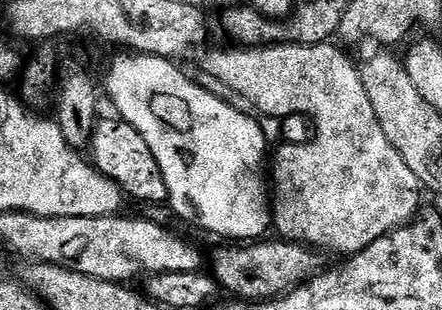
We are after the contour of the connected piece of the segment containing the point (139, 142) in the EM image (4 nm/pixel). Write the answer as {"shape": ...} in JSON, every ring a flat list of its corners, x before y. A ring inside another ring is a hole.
{"shape":[[99,120,94,128,94,137,88,148,94,168,99,169,108,179,115,181,127,198,165,202,168,194,164,175,160,171,160,163,156,163,156,155,148,151,148,143,144,143,144,135,140,135,136,127,132,127,124,120,113,120]]}

